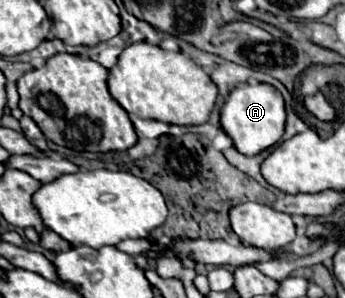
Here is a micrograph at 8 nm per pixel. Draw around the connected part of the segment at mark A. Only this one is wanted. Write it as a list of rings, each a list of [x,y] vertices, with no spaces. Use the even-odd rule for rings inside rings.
[[[240,84],[236,86],[226,104],[220,112],[220,124],[226,130],[226,134],[232,138],[234,148],[246,156],[260,154],[274,146],[282,134],[284,134],[284,122],[286,122],[286,110],[284,110],[284,98],[282,94],[270,86],[270,84]]]

